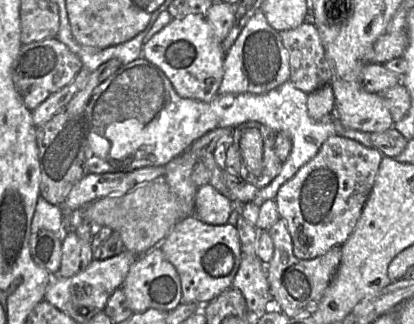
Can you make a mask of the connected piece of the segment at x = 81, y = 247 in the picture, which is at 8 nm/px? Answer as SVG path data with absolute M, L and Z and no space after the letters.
M70 229L63 238L58 275L72 277L83 271L93 259L91 242L81 240L75 231Z

